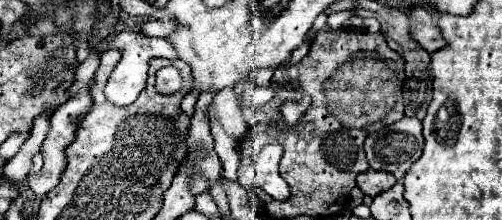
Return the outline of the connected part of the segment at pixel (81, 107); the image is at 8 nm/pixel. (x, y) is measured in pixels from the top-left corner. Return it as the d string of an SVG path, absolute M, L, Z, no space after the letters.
M93 79L89 81L87 87L83 87L75 97L71 97L65 105L61 105L49 119L49 133L41 145L41 155L43 155L43 161L45 161L45 167L41 169L41 173L37 177L29 177L27 183L31 187L31 191L35 195L47 195L61 179L61 173L63 169L67 167L67 155L65 155L65 147L71 145L75 141L75 133L77 133L77 125L81 119L85 119L85 115L91 111L91 105L93 105L93 97L89 93L89 89L93 87Z

